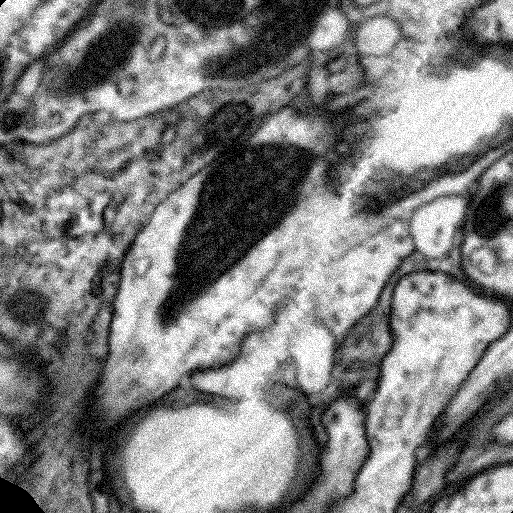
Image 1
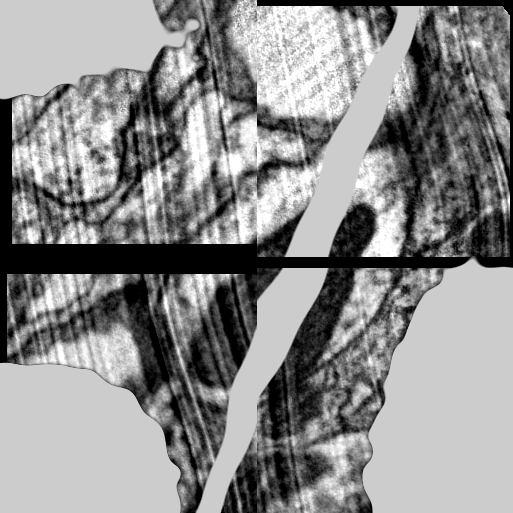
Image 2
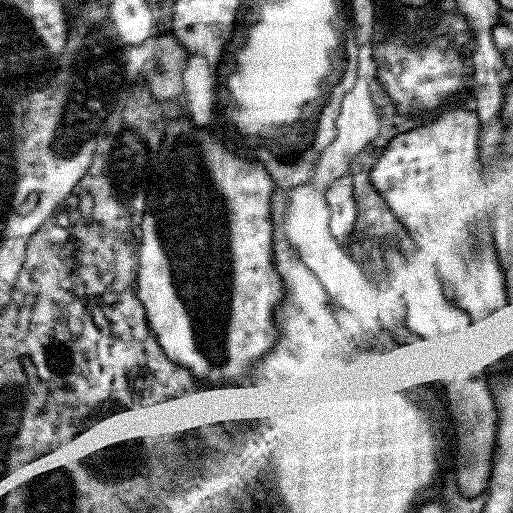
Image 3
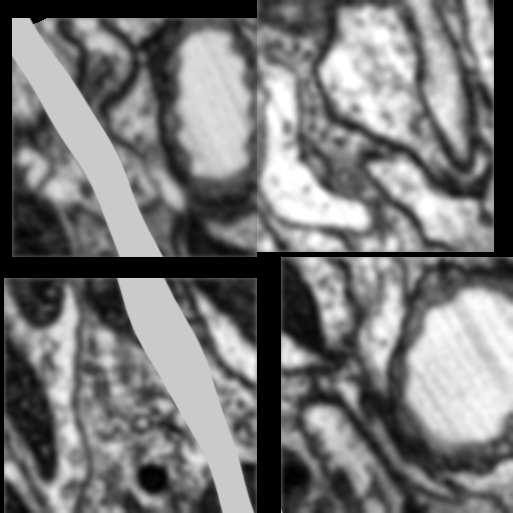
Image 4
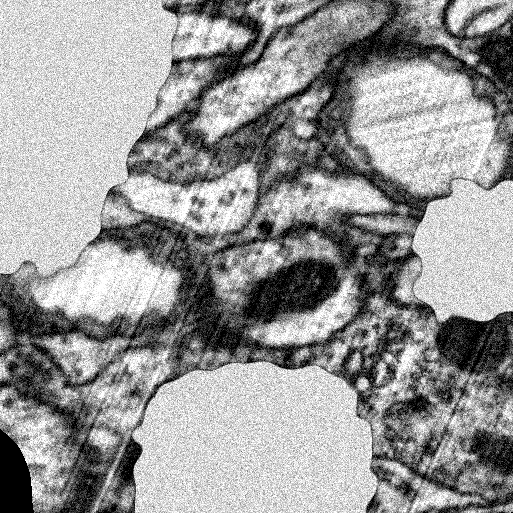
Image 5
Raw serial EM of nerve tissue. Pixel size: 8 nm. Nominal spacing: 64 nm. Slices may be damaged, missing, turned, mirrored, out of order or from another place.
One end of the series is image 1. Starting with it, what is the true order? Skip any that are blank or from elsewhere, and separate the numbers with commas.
1, 2, 3, 4, 5

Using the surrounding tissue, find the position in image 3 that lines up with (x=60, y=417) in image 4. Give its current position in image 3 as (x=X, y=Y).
(x=11, y=246)

